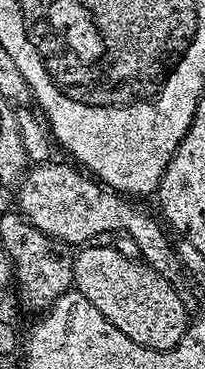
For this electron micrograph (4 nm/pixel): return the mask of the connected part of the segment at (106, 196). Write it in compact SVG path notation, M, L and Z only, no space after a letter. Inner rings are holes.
M47 161L31 166L23 174L16 188L16 207L23 218L48 237L69 245L90 245L101 240L98 239L101 235L117 237L125 233L136 241L142 259L154 267L160 277L164 277L179 289L187 286L188 279L181 263L178 262L175 244L171 237L169 239L166 236L167 228L156 215L154 217L140 211L132 204L135 202L129 201L119 192L110 190L97 179L83 173L77 166L69 162L54 162Z

